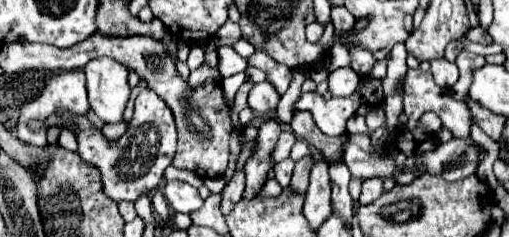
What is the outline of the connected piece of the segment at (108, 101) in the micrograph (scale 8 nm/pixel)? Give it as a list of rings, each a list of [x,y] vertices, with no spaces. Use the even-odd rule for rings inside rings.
[[[99,57],[91,60],[83,71],[87,75],[91,109],[105,123],[119,123],[131,95],[129,70],[109,57]]]

